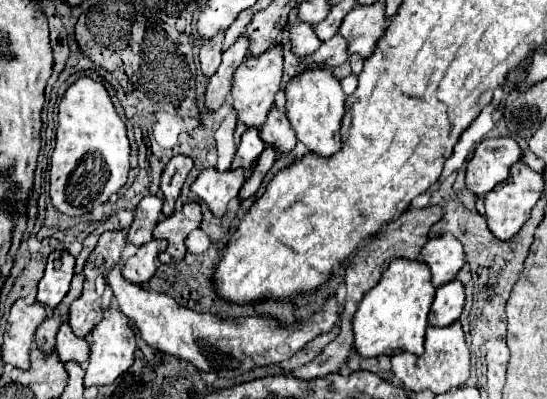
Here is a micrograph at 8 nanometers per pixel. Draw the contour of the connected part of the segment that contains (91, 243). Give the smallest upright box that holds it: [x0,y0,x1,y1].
[67,212,133,338]

